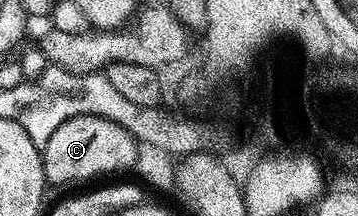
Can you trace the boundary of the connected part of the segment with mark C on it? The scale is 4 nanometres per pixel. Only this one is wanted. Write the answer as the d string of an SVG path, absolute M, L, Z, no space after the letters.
M77 116L69 118L54 130L46 145L41 148L43 154L43 179L48 185L71 184L74 180L91 180L94 176L107 176L110 172L123 172L134 169L137 141L117 122L103 117Z

